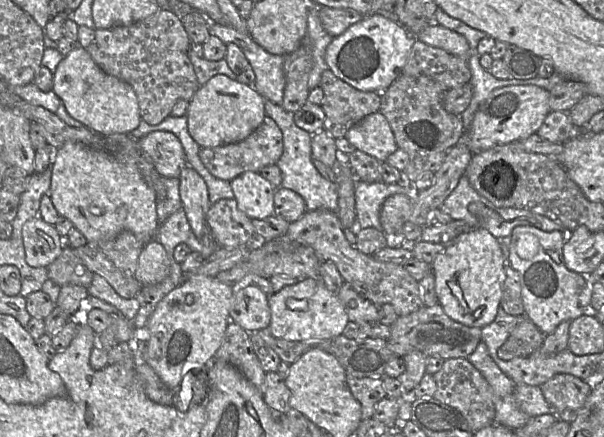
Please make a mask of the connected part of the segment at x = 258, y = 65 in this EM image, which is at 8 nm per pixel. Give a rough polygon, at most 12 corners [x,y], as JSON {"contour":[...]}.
{"contour":[[208,19],[208,31],[243,51],[255,90],[281,105],[284,56],[267,52],[249,34]]}

